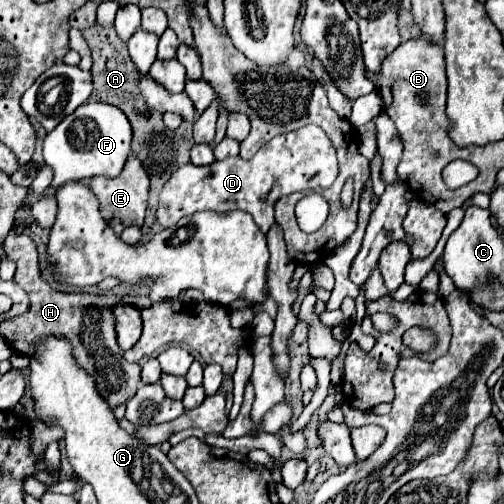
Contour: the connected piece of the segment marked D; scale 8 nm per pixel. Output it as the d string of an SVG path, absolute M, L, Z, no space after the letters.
M308 124L300 130L272 138L250 160L242 160L240 156L236 156L216 160L208 166L194 164L180 166L160 192L160 208L156 220L164 228L168 228L174 226L180 218L200 210L212 212L246 210L252 214L254 222L262 228L262 232L268 232L268 228L274 224L274 202L280 196L328 188L336 180L336 176L338 160L330 138L320 126Z

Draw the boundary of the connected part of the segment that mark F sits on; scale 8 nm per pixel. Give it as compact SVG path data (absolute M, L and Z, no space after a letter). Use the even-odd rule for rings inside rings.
M86 102L80 110L74 110L60 126L48 132L44 140L44 162L54 170L52 186L60 186L68 180L90 180L94 176L116 178L128 156L132 144L132 128L124 112L104 102ZM64 168L64 170L60 170ZM76 168L76 170L72 170Z

